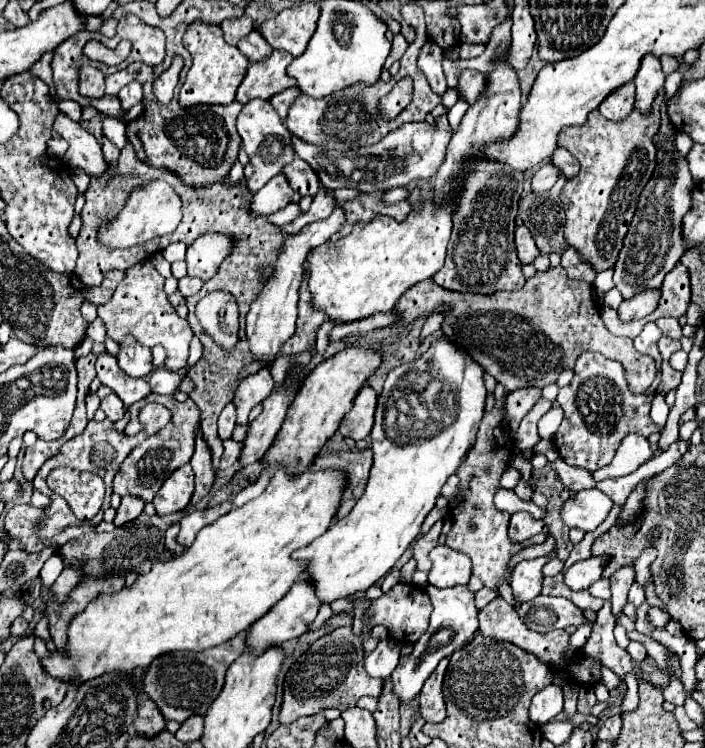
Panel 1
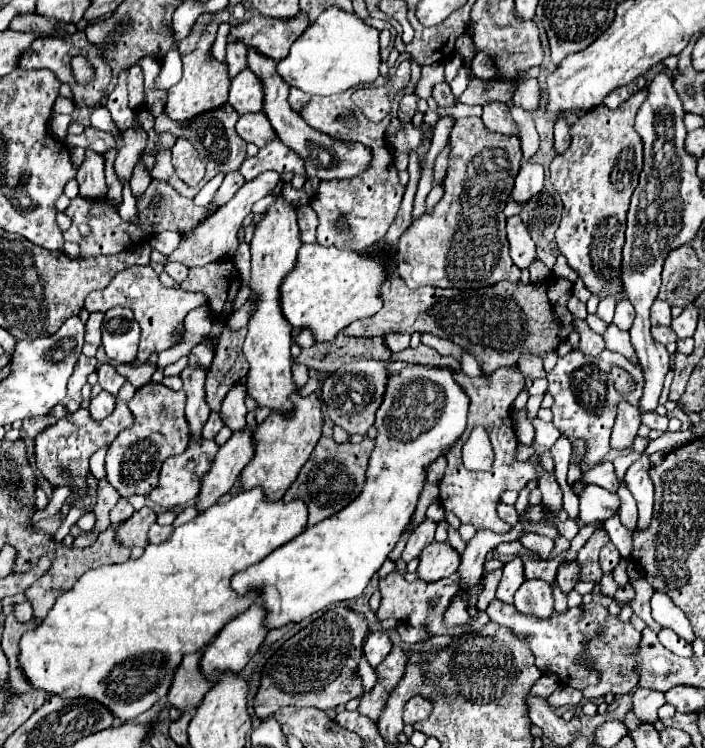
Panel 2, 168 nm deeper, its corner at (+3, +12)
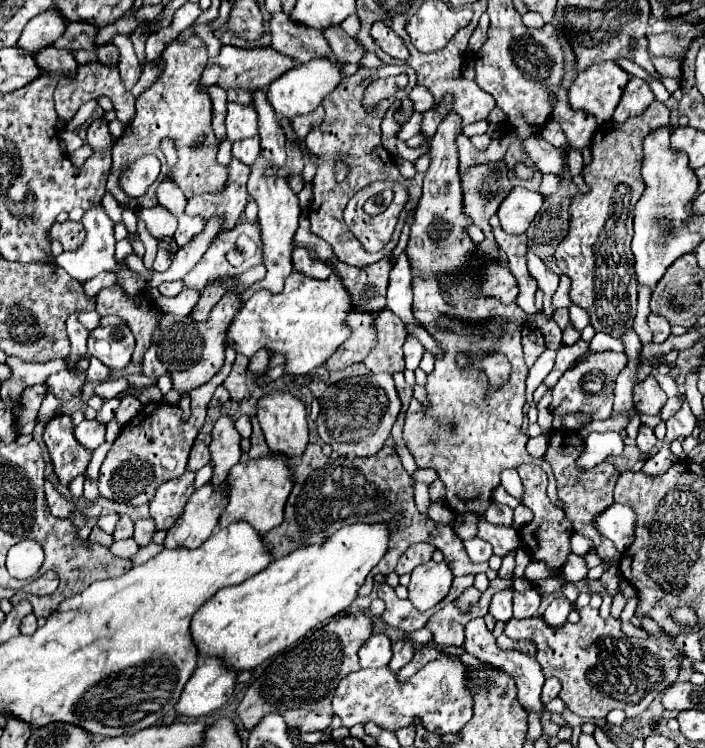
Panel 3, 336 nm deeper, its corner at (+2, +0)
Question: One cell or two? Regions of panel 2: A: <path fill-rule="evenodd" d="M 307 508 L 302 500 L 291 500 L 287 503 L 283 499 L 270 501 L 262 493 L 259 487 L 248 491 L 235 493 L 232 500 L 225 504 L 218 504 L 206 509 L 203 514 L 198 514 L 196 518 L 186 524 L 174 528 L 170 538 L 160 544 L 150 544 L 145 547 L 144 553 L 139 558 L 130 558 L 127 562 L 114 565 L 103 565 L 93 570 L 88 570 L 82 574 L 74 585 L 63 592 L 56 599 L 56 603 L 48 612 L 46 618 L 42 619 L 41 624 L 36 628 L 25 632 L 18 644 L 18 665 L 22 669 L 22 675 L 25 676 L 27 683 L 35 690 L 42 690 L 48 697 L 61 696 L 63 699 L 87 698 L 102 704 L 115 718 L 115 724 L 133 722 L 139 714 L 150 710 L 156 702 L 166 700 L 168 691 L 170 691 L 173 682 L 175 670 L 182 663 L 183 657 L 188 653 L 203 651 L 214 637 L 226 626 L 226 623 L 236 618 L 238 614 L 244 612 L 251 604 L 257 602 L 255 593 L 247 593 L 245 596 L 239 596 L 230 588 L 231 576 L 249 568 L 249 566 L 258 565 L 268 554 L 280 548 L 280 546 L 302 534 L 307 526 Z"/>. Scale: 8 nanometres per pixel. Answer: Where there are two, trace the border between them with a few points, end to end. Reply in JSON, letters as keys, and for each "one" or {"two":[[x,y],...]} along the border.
{"A":"one"}

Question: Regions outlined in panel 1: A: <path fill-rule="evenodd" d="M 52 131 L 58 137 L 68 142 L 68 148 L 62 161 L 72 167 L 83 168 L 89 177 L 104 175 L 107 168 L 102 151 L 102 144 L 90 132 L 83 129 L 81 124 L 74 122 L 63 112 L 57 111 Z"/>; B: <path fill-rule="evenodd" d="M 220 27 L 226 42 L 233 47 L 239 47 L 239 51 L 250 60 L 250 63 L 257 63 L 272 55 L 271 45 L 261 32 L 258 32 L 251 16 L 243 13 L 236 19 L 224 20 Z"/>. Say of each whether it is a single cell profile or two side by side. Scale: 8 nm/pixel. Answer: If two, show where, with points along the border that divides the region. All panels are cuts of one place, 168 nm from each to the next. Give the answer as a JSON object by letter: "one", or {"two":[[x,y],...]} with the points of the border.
{"A":"one","B":{"two":[[255,26],[239,40],[238,46]]}}

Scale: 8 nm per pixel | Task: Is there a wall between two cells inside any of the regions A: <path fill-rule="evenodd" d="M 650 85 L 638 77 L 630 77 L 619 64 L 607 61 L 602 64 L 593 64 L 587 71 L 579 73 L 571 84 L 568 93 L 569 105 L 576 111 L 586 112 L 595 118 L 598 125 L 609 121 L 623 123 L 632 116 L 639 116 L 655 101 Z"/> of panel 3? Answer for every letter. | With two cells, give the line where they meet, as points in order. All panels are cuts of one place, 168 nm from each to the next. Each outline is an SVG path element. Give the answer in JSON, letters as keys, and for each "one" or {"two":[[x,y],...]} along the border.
{"A":{"two":[[630,77],[624,85],[620,99],[614,108],[611,116],[612,120]]}}

